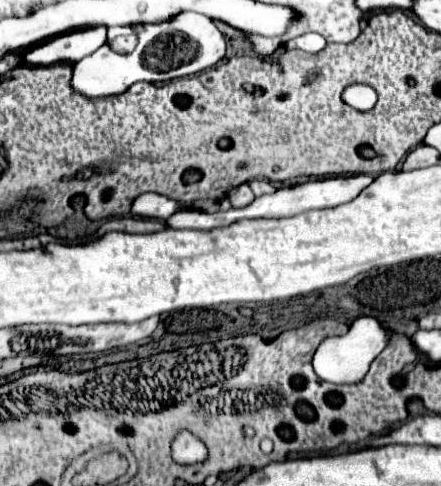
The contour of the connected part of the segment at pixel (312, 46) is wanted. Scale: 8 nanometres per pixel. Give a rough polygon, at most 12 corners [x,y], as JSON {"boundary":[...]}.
{"boundary":[[320,33],[290,39],[288,49],[318,53],[326,47]]}

